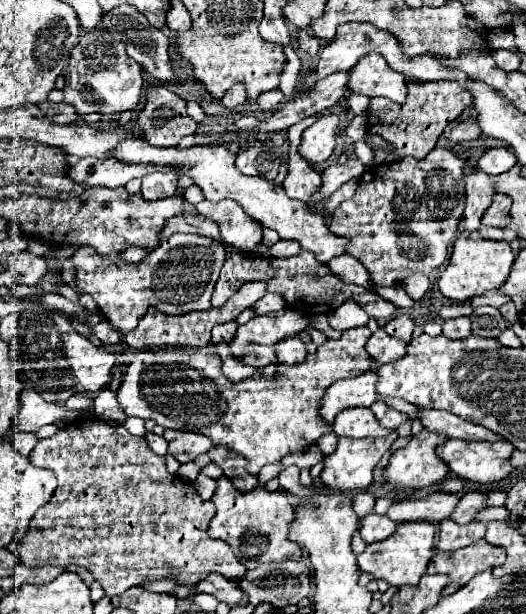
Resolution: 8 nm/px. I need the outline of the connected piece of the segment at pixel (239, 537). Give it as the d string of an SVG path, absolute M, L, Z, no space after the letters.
M222 477L218 479L218 489L212 497L212 503L216 505L216 515L210 521L208 535L228 543L246 569L252 571L264 563L286 559L298 561L302 557L302 549L288 539L294 507L284 491L268 493L264 487L256 487L250 493L240 493L234 489L230 479Z

